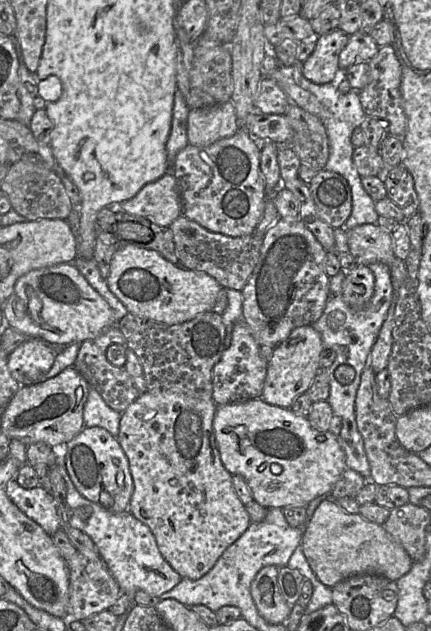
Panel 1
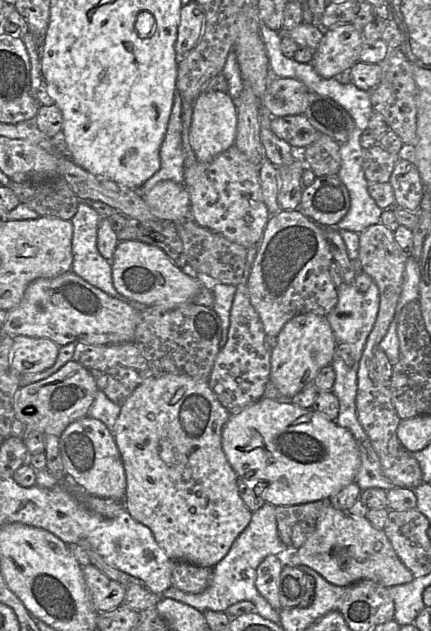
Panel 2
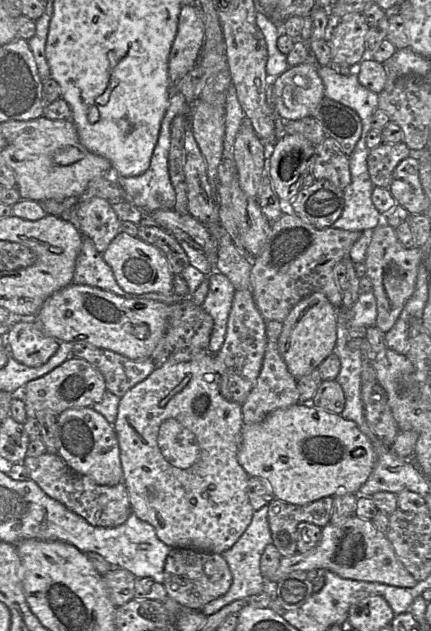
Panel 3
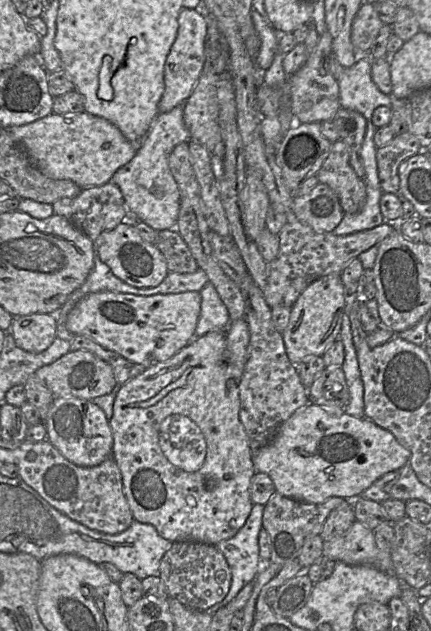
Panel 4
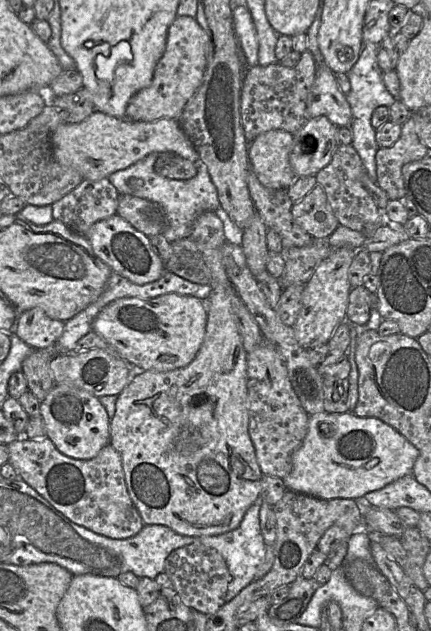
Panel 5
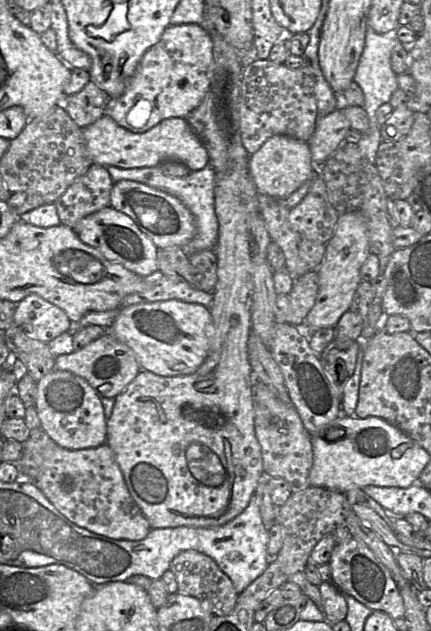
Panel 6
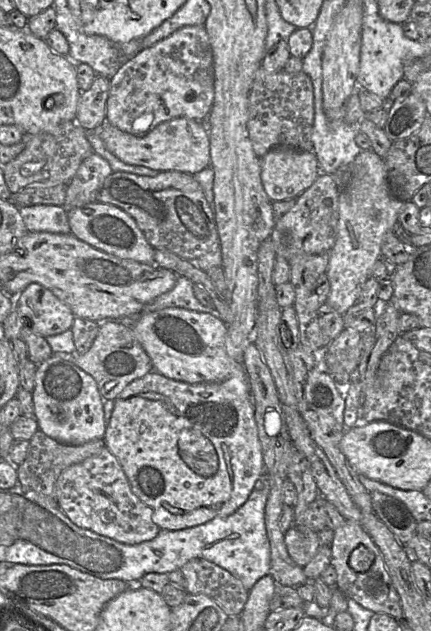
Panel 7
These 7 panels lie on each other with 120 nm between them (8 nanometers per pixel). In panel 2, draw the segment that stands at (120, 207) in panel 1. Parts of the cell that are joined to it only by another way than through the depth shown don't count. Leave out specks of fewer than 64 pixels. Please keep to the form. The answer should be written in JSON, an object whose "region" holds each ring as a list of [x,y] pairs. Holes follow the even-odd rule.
{"region":[[[163,180],[141,196],[158,220],[181,223],[191,219],[190,197],[184,184]]]}

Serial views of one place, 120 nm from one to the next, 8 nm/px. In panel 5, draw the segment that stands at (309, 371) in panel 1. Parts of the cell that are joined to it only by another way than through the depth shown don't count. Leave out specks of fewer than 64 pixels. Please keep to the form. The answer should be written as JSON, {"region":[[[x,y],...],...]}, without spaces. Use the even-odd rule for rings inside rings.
{"region":[[[347,247],[334,248],[324,259],[304,286],[301,310],[292,326],[297,342],[302,347],[310,344],[328,343],[336,328],[346,320],[349,292],[352,289],[348,270],[356,254]]]}

